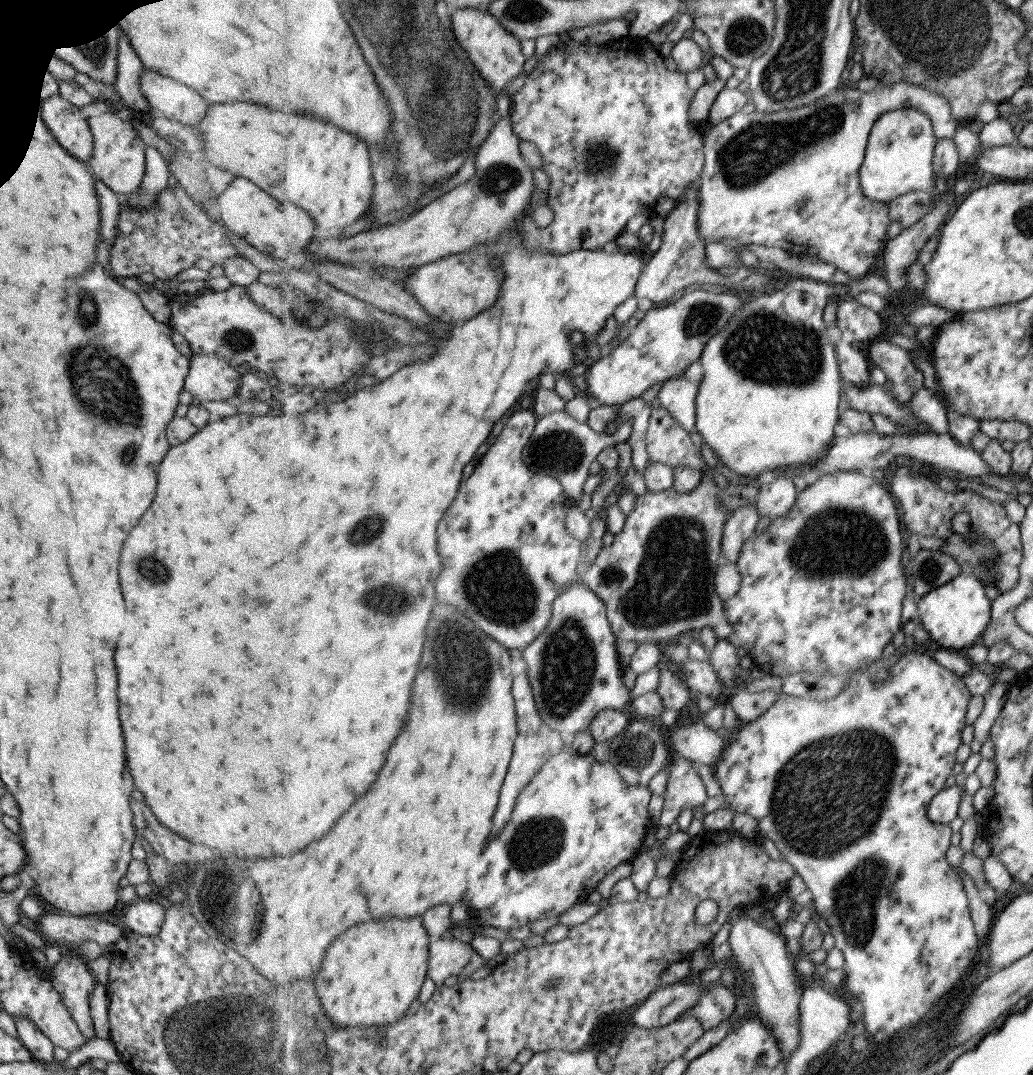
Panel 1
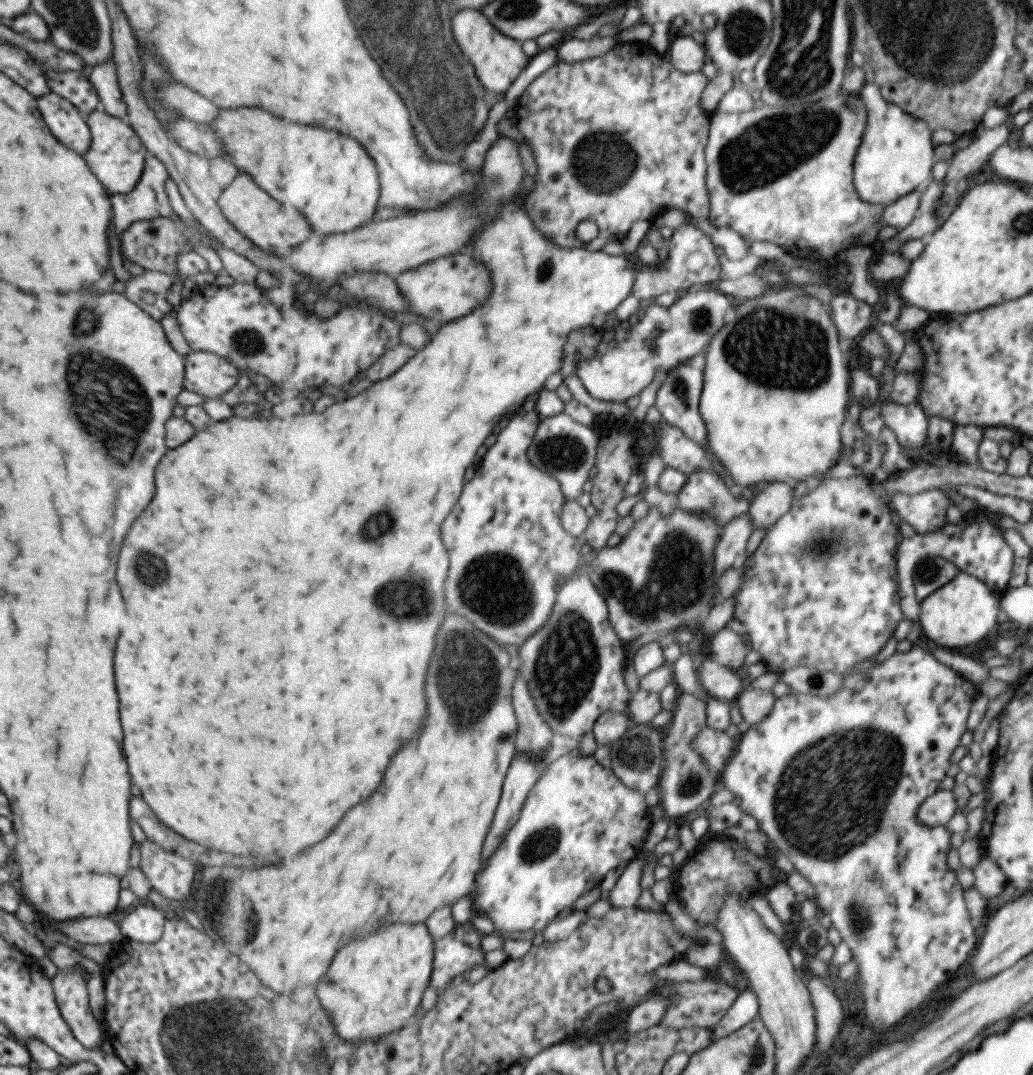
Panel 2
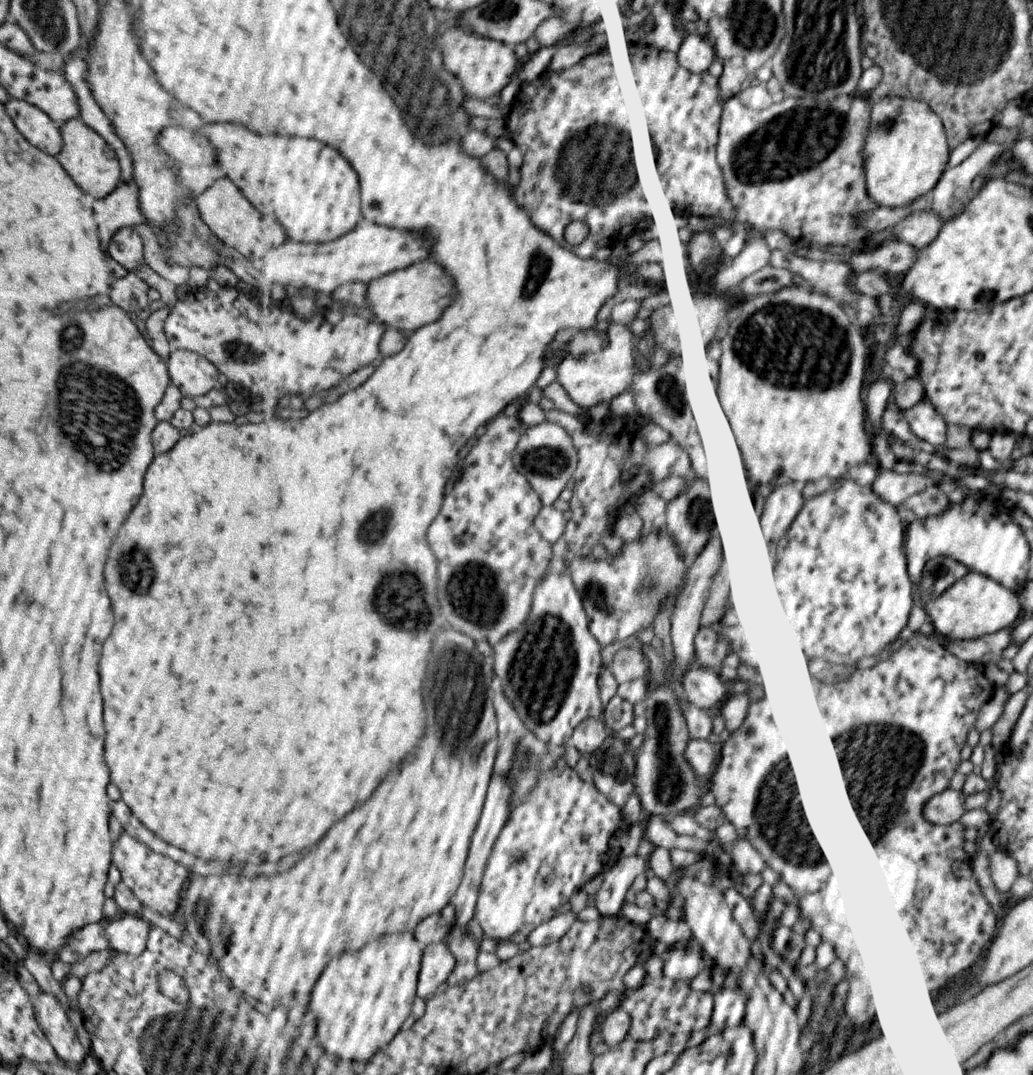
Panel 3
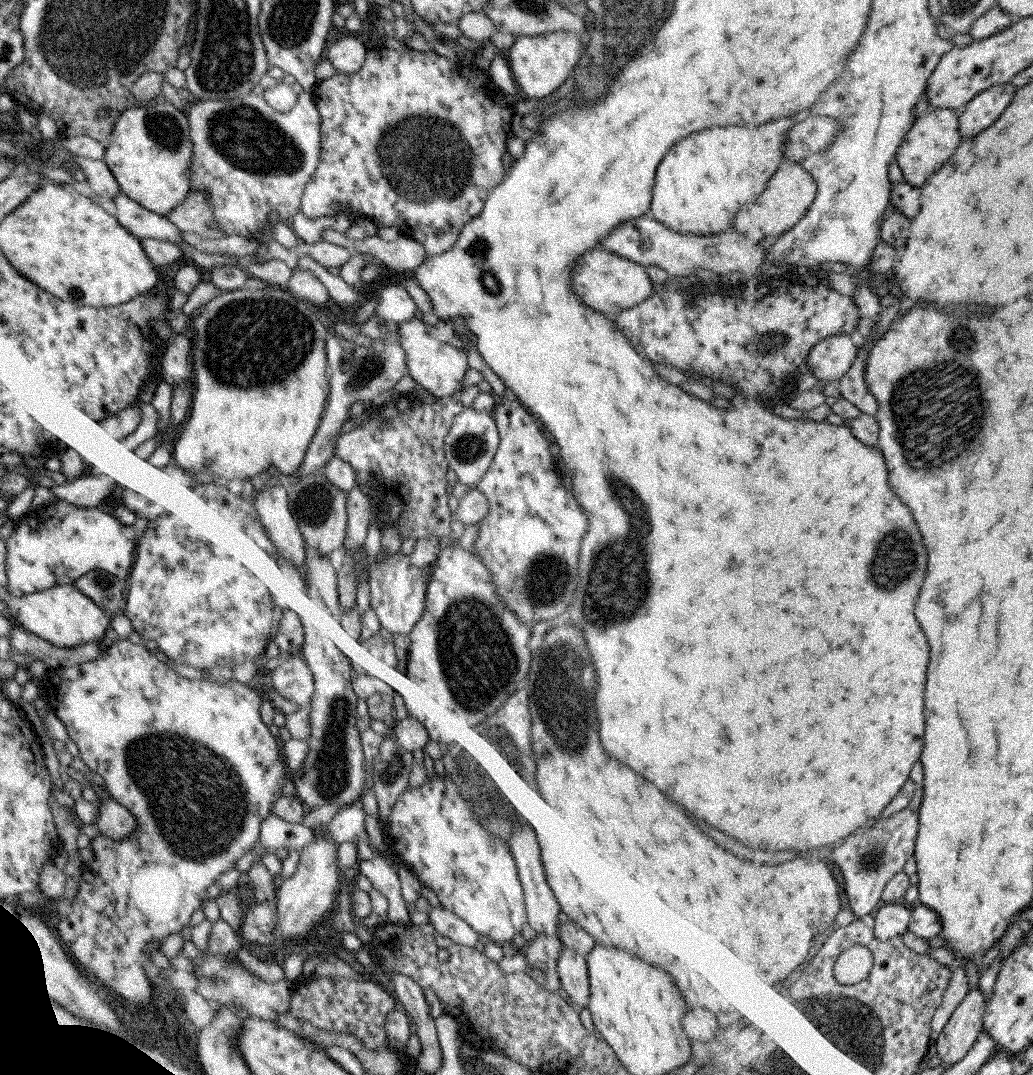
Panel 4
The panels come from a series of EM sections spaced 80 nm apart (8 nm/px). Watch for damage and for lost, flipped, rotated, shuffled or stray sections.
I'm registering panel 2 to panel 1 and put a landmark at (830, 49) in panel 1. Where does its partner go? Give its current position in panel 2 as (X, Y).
(830, 49)

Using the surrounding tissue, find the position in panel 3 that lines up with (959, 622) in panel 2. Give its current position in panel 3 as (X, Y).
(969, 619)

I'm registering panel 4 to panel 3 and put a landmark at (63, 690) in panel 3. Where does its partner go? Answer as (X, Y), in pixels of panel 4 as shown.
(962, 676)

